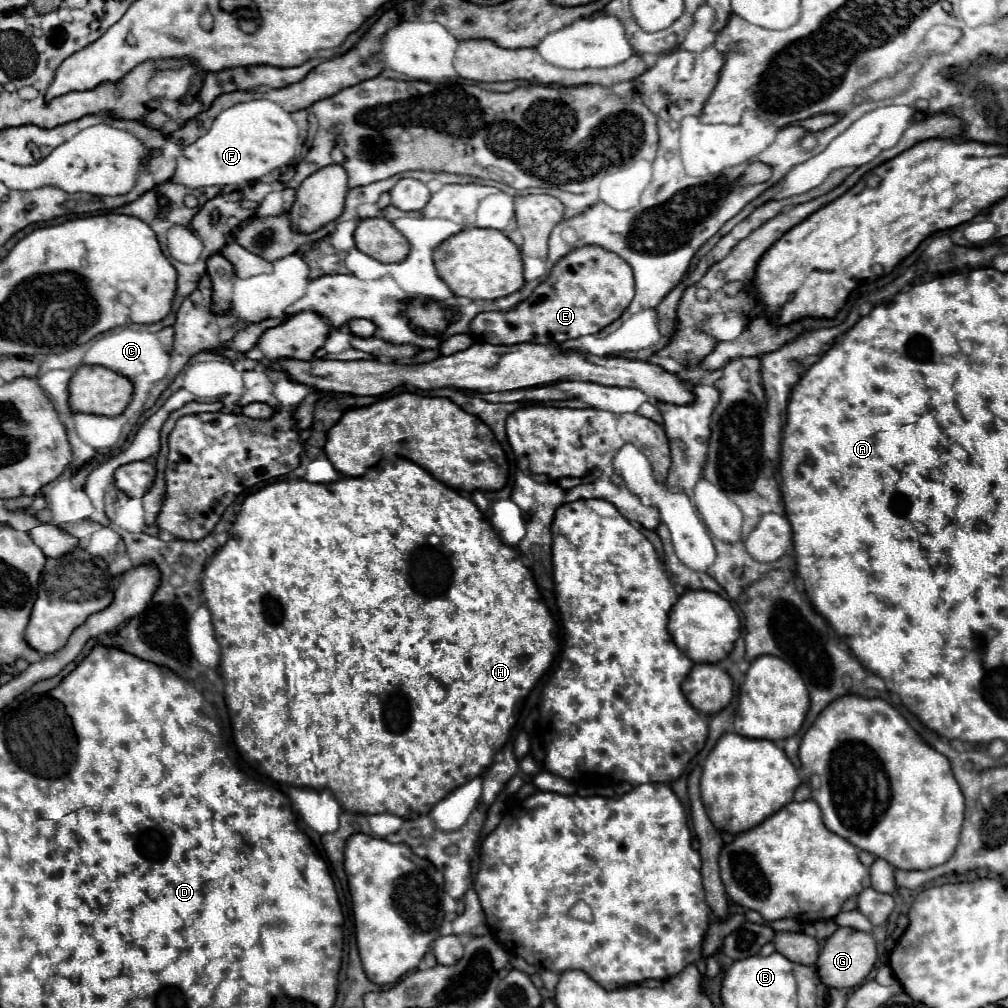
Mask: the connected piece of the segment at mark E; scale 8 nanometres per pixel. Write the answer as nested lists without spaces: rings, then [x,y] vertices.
[[[580,247],[560,259],[550,277],[542,281],[536,291],[516,309],[500,313],[480,313],[470,323],[470,335],[476,341],[492,345],[516,343],[564,343],[582,335],[596,335],[606,325],[620,319],[634,297],[632,269],[616,253],[602,247]]]

